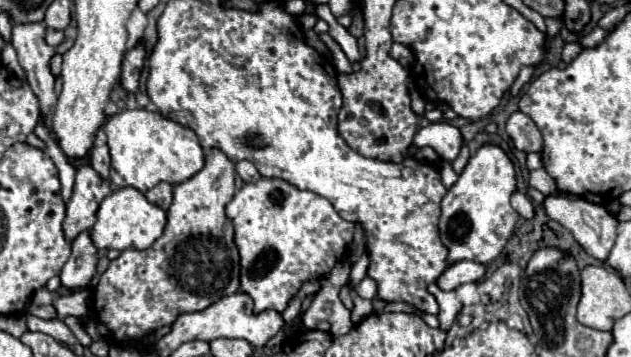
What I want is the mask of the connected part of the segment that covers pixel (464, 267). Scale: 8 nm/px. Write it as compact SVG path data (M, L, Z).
M458 261L446 267L446 271L436 279L436 285L442 291L454 291L464 283L476 283L484 277L486 267L474 261Z

